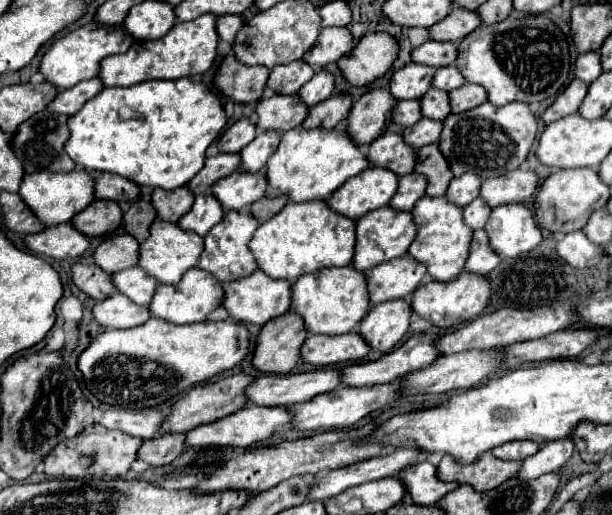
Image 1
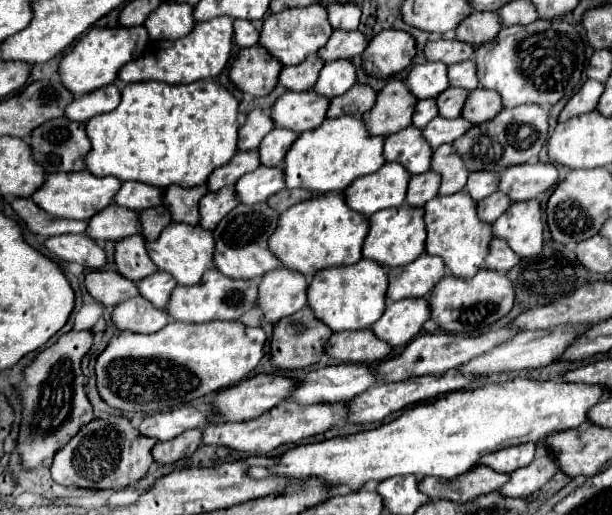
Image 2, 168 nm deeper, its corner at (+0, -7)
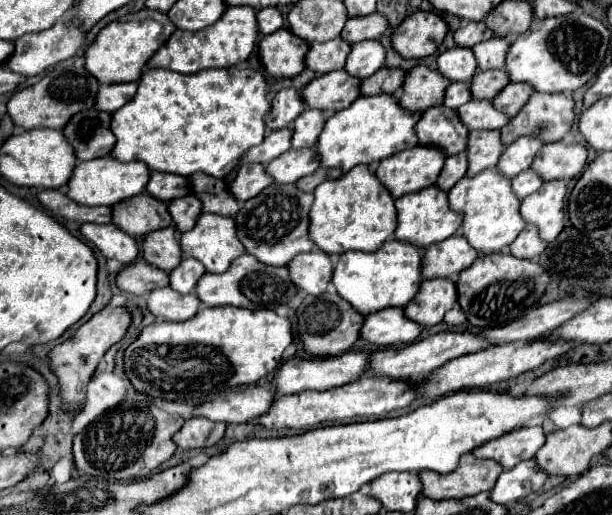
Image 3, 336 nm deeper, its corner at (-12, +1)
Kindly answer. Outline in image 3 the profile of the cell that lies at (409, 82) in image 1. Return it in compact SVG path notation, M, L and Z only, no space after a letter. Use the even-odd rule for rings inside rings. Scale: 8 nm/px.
M458 45L440 53L440 57L436 59L436 67L450 81L470 81L478 71L472 49L464 49Z

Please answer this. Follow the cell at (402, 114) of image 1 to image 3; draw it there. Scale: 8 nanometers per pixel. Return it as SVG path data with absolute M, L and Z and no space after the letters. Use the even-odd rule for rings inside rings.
M460 81L460 83L452 83L452 85L446 89L444 105L450 107L450 109L458 109L460 105L468 103L470 99L472 99L472 93L470 93L470 81Z

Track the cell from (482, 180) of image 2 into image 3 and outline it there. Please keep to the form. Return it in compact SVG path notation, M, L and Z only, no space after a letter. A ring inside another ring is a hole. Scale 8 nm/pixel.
M520 137L512 145L508 145L506 151L502 153L502 157L498 161L500 173L510 177L510 179L516 177L520 171L524 171L532 165L532 161L534 161L534 157L542 145L544 143L536 137Z

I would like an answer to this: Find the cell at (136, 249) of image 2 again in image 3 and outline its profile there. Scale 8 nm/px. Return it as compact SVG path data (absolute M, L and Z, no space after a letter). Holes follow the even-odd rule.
M170 225L146 235L142 243L144 259L162 271L172 271L182 261L182 249L176 233L176 227Z

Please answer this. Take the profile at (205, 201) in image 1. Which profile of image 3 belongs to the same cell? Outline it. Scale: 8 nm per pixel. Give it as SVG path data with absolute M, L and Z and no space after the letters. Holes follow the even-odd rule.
M242 163L230 185L230 191L238 201L248 201L250 197L256 197L270 183L272 183L272 177L268 177L266 165Z

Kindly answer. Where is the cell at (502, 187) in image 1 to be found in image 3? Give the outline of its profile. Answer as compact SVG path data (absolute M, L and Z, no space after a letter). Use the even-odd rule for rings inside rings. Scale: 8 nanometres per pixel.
M554 141L554 143L546 143L540 149L532 169L536 169L546 181L552 179L570 181L584 169L586 161L588 161L586 145Z

